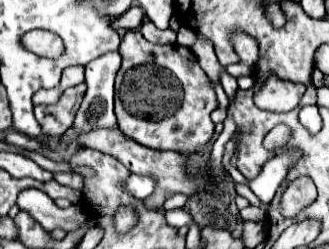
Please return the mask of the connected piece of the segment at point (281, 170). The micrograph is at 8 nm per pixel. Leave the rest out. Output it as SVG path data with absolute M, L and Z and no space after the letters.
M283 150L279 154L275 154L267 166L263 166L261 174L255 178L255 180L245 180L243 174L235 168L231 168L231 176L235 178L235 182L247 182L249 188L255 192L255 196L263 202L263 204L269 204L271 198L275 196L275 190L279 188L281 180L287 176L287 170L289 166L295 162L297 158L297 152L295 150Z

